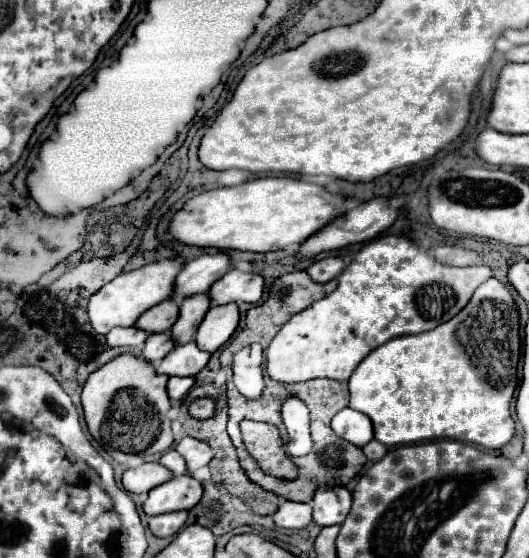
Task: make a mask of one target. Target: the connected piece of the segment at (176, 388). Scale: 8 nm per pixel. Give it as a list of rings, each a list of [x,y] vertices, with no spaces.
[[[169,377],[169,383],[167,383],[169,399],[171,401],[181,401],[189,393],[193,383],[195,383],[193,377]]]

